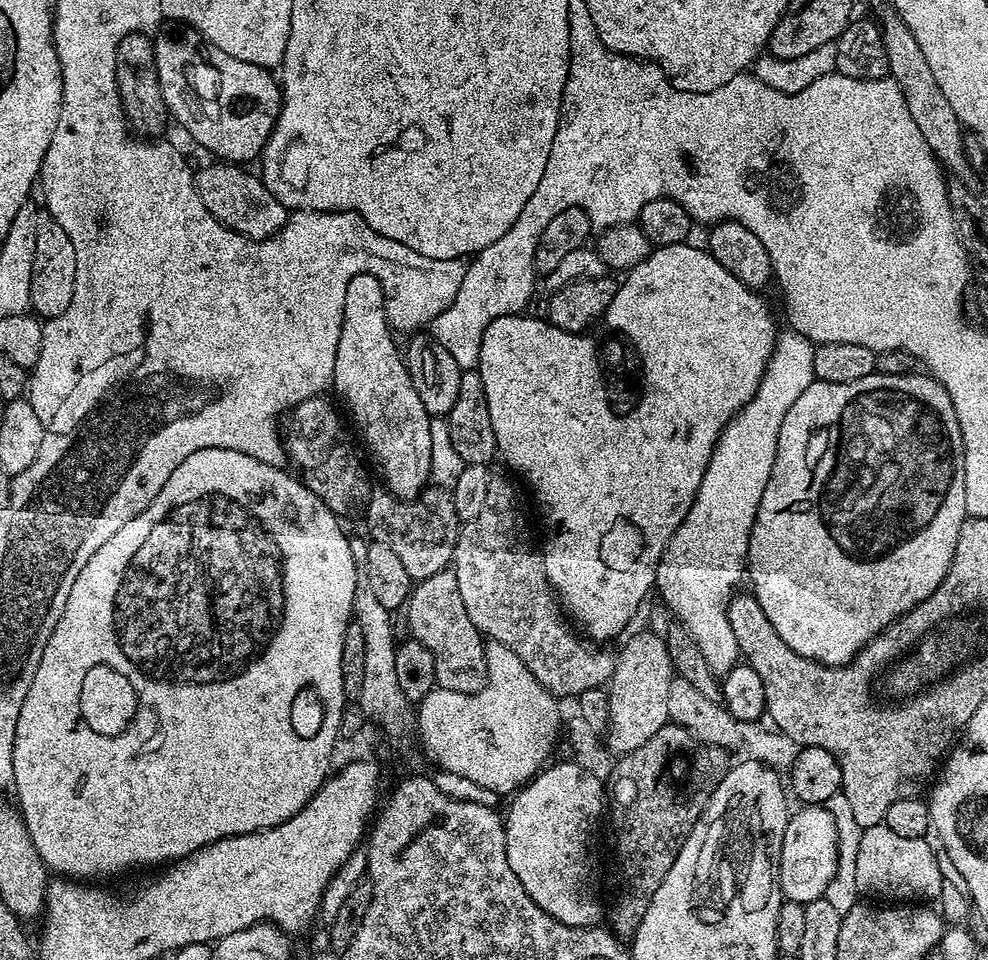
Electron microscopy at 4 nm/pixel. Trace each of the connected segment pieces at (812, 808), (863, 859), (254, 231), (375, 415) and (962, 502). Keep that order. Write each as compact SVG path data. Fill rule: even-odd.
M803 805L790 817L783 834L779 858L781 895L806 905L821 899L838 869L838 832L831 809L823 805Z
M879 824L878 826L872 826L863 829L860 840L860 847L858 847L858 856L856 857L856 884L859 893L865 897L874 896L876 898L888 898L890 900L887 901L890 902L934 902L932 900L936 899L941 894L942 890L945 891L946 885L943 877L940 874L936 851L933 848L933 845L930 846L928 842L929 841L923 837L918 839L899 837L899 835L894 832L894 830L890 830L890 828L886 827L884 824Z
M231 162L212 163L216 164L208 164L201 172L199 169L195 173L196 189L206 206L206 210L210 210L210 214L214 214L214 218L218 218L218 222L222 222L230 230L234 230L250 240L269 240L271 236L280 233L282 226L288 220L289 209L284 208L282 202L278 202L278 198L274 198L274 194L270 194L263 179L256 174L251 176L247 172L249 169L244 166L237 166Z
M354 274L354 278L350 278L350 286L346 286L346 306L342 310L342 334L338 338L338 354L334 354L334 374L332 375L332 388L334 392L344 399L344 404L348 407L347 415L352 415L351 423L356 423L355 431L360 431L359 439L364 439L363 447L368 447L367 455L372 455L371 463L377 464L380 467L380 476L384 479L383 487L391 492L393 496L397 496L400 500L415 500L425 488L429 487L432 476L432 424L434 424L433 417L429 416L426 406L422 406L422 398L418 398L418 390L414 390L414 382L408 373L408 365L405 357L402 355L402 348L396 345L397 337L394 335L394 329L388 322L388 315L384 309L384 291L382 290L382 282L378 282L378 278L374 278L374 274Z
M878 371L870 373L866 378L858 378L858 382L842 382L839 384L838 382L822 382L815 379L810 386L806 386L806 390L802 390L798 402L794 402L794 406L790 406L786 418L782 418L782 430L778 430L776 461L770 470L766 490L762 490L762 502L758 502L758 514L748 539L746 576L749 581L752 579L751 595L755 596L758 606L762 606L770 626L774 626L774 630L778 630L778 638L782 638L782 642L786 642L786 646L790 646L790 650L794 650L794 654L802 654L802 658L810 658L814 662L826 665L828 668L837 668L850 663L856 657L856 654L864 649L883 628L893 624L899 616L906 614L914 606L918 606L918 602L930 598L930 594L934 594L934 590L938 590L942 578L946 578L946 570L950 570L950 562L954 558L954 546L958 546L958 530L962 530L964 521L967 519L969 519L969 514L966 510L966 478L964 477L964 430L958 426L958 418L954 406L950 402L950 394L946 394L946 390L937 380L933 380L927 374L891 376Z

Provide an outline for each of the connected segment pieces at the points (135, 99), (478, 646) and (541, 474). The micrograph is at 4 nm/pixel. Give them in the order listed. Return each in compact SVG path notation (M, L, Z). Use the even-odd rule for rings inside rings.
M131 32L118 42L116 51L116 81L120 101L129 129L140 138L160 138L165 135L164 127L170 124L166 98L162 98L162 86L158 78L156 41L147 32Z
M445 570L438 574L430 574L430 578L419 581L408 595L406 613L408 612L408 628L411 639L422 642L430 654L434 654L434 674L439 687L454 690L458 694L474 694L484 687L488 680L486 670L485 637L470 622L470 614L466 614L466 606L462 606L462 593L458 590L458 578L455 571Z
M692 242L675 244L674 246L666 246L665 248L656 248L648 255L646 262L634 266L631 272L623 277L623 280L619 287L617 287L612 300L616 304L636 304L636 316L632 320L636 324L636 340L640 340L640 348L644 348L644 360L648 360L648 396L644 396L644 404L640 404L640 412L636 412L636 416L628 416L628 420L616 420L616 416L612 416L612 412L608 412L608 408L604 408L604 392L600 392L600 376L596 376L596 356L592 356L592 344L588 344L588 334L567 332L558 326L548 323L547 319L517 314L515 316L503 316L494 322L490 322L490 326L482 338L482 350L480 351L480 363L478 365L478 371L482 378L482 386L486 390L486 406L490 410L490 426L494 426L497 453L502 457L502 460L504 456L505 462L508 463L514 471L521 472L522 475L528 476L528 484L532 487L532 492L536 495L537 502L544 504L544 516L548 519L548 541L545 542L544 548L542 544L542 555L544 557L544 569L548 575L548 580L552 583L553 588L555 588L557 597L562 601L562 607L565 613L574 621L575 627L592 642L608 642L604 640L614 639L615 636L635 618L636 611L640 608L640 603L648 596L648 591L650 593L653 591L656 583L656 571L660 565L662 554L666 550L670 538L678 530L678 526L682 526L686 514L690 514L690 506L694 506L694 498L698 494L698 486L702 486L702 474L706 474L706 470L710 466L710 458L714 454L720 436L724 433L725 426L735 418L741 408L745 408L745 406L751 404L753 398L756 396L756 391L762 382L766 366L772 357L772 351L776 345L778 335L776 320L772 317L772 312L768 309L767 302L760 297L763 295L761 295L759 291L747 288L742 282L738 282L738 278L734 278L734 274L730 274L730 270L722 270L722 266L718 266L718 262L708 251L703 247L695 248Z

